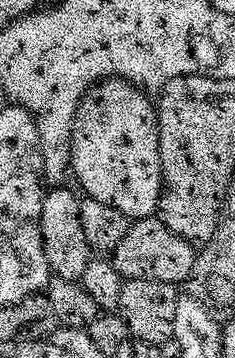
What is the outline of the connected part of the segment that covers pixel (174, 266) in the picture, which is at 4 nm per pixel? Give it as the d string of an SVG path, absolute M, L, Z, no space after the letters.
M159 217L135 220L129 226L126 237L110 252L114 269L123 279L145 279L183 284L194 269L198 251L189 240L170 230Z

